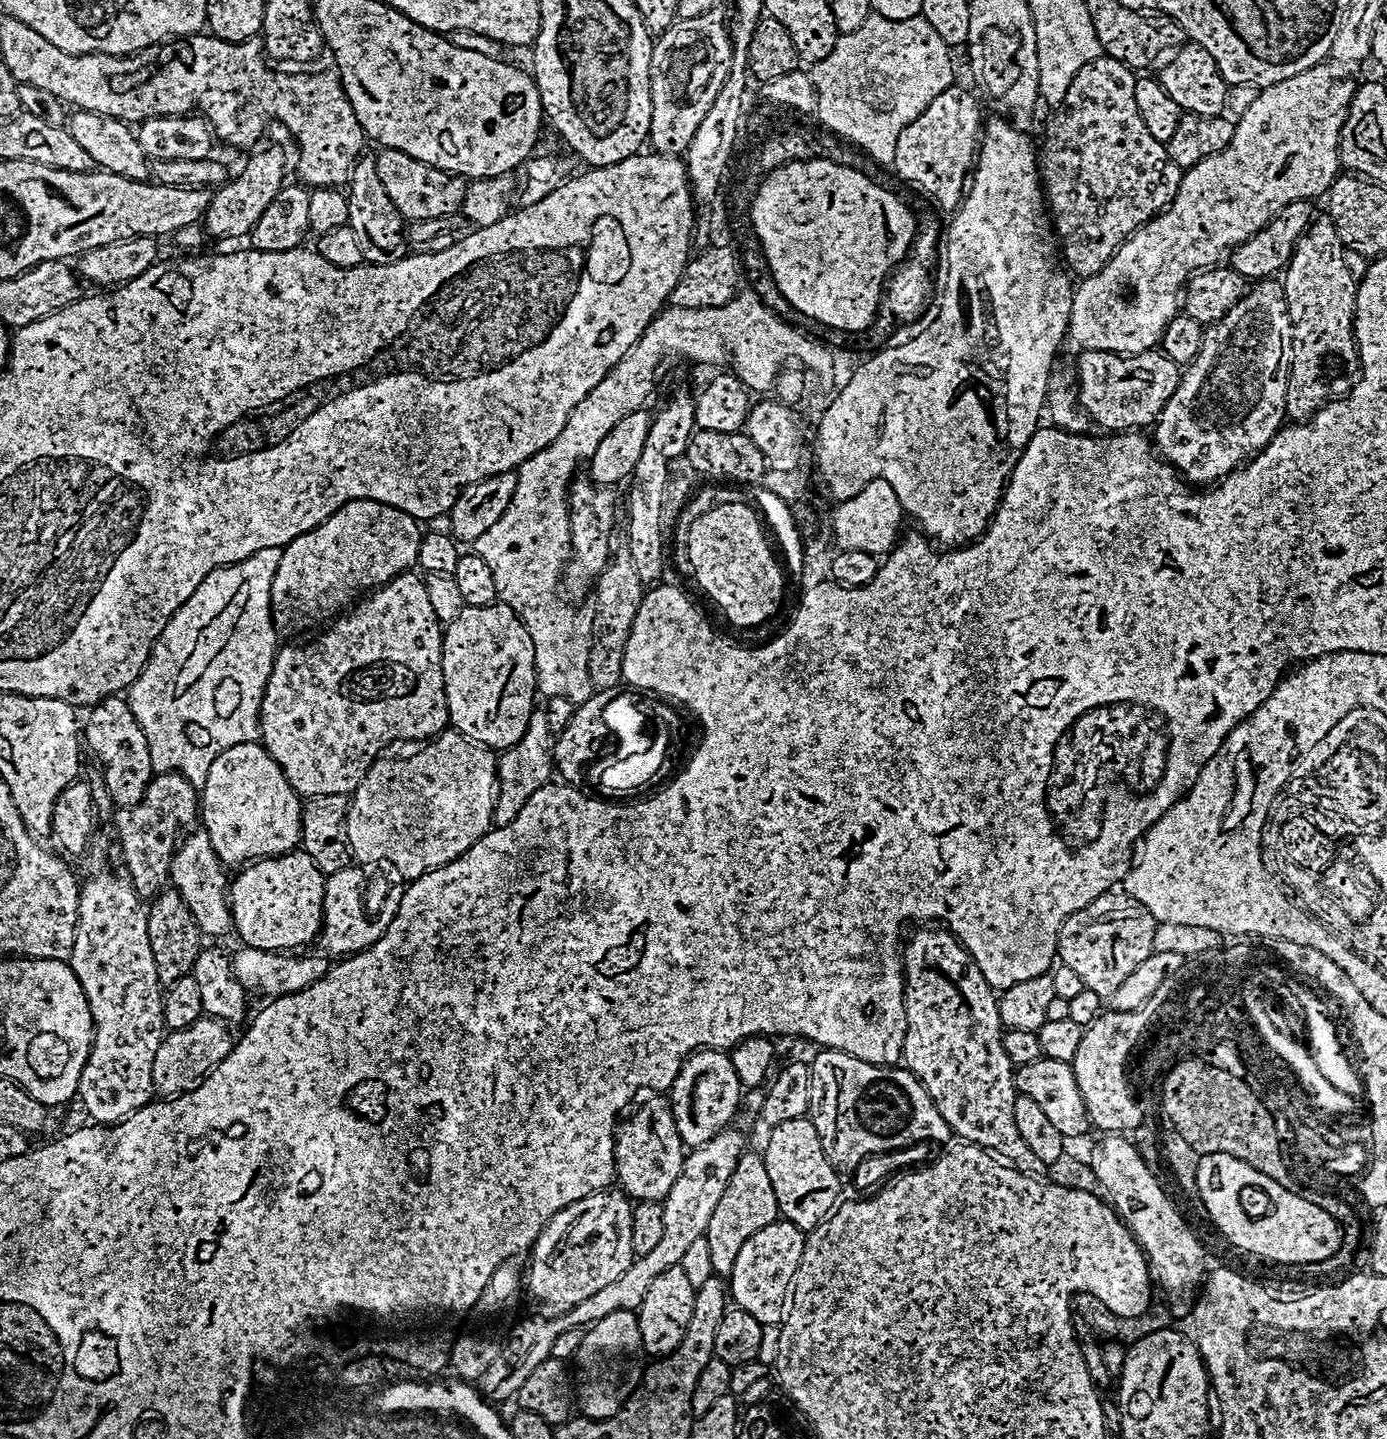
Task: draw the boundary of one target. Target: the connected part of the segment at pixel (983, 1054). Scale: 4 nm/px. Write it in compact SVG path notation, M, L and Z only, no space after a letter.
M920 926L917 928L920 929L909 940L907 937L906 943L902 948L902 959L904 961L904 1009L906 1010L906 1038L904 1039L904 1051L902 1053L903 1067L910 1069L919 1078L926 1090L926 1094L930 1094L934 1106L938 1106L938 1114L942 1114L942 1118L948 1123L949 1129L955 1135L957 1132L961 1136L959 1138L961 1141L977 1144L979 1148L987 1148L989 1152L1003 1158L1019 1172L1026 1172L1037 1178L1043 1177L1046 1172L1046 1165L1042 1162L1042 1158L1038 1158L1038 1154L1034 1154L1034 1150L1030 1150L1030 1146L1026 1144L1026 1138L1022 1138L1022 1134L1019 1133L1018 1122L1014 1122L1014 1102L1018 1095L1018 1089L1016 1087L1014 1065L1011 1058L1008 1057L1006 1036L1002 1031L997 993L992 985L986 982L982 970L978 970L974 958L960 944L960 939L953 932L949 932L947 927Z

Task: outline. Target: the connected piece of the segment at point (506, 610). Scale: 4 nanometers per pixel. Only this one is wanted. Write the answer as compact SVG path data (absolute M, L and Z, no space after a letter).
M493 602L482 606L465 606L462 614L458 614L458 618L454 618L454 622L450 622L443 629L442 639L442 674L444 675L444 693L446 694L446 702L448 703L448 718L451 727L457 732L461 732L464 736L469 736L471 740L475 740L478 744L483 744L485 748L493 750L505 750L514 746L526 733L527 723L530 722L530 716L533 709L537 707L538 702L538 685L536 683L536 667L534 666L534 642L530 642L530 634L526 630L526 626L516 617L514 610L510 610L510 606Z

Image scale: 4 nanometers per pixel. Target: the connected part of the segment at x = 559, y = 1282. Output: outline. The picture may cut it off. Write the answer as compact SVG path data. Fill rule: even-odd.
M612 1191L595 1192L582 1198L579 1204L566 1206L558 1214L554 1214L554 1218L550 1218L550 1222L538 1234L536 1243L530 1249L532 1261L528 1264L528 1272L526 1268L526 1292L527 1295L528 1292L532 1295L532 1300L536 1303L535 1315L547 1318L566 1314L574 1306L578 1306L578 1302L590 1298L590 1294L610 1286L610 1282L618 1282L618 1278L622 1278L622 1274L626 1274L626 1270L632 1265L634 1257L630 1230L634 1227L634 1204L624 1192Z

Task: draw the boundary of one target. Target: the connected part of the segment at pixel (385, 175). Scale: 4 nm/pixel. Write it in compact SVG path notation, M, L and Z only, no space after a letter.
M381 147L379 151L375 153L378 178L382 178L382 186L386 186L390 202L394 202L405 221L446 218L461 211L470 191L469 181L465 177L430 166L418 158L410 158L410 154L402 150Z

